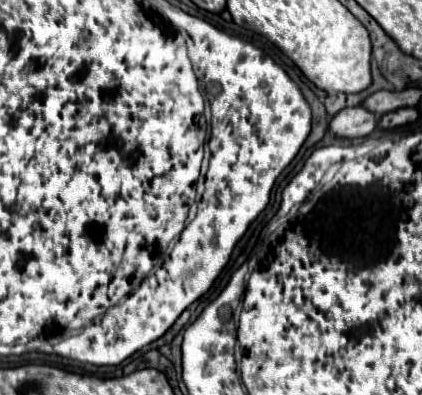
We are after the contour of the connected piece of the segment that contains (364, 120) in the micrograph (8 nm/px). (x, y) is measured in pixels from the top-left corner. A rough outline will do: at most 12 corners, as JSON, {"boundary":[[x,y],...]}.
{"boundary":[[361,106],[343,108],[327,134],[349,140],[377,128],[377,114]]}

